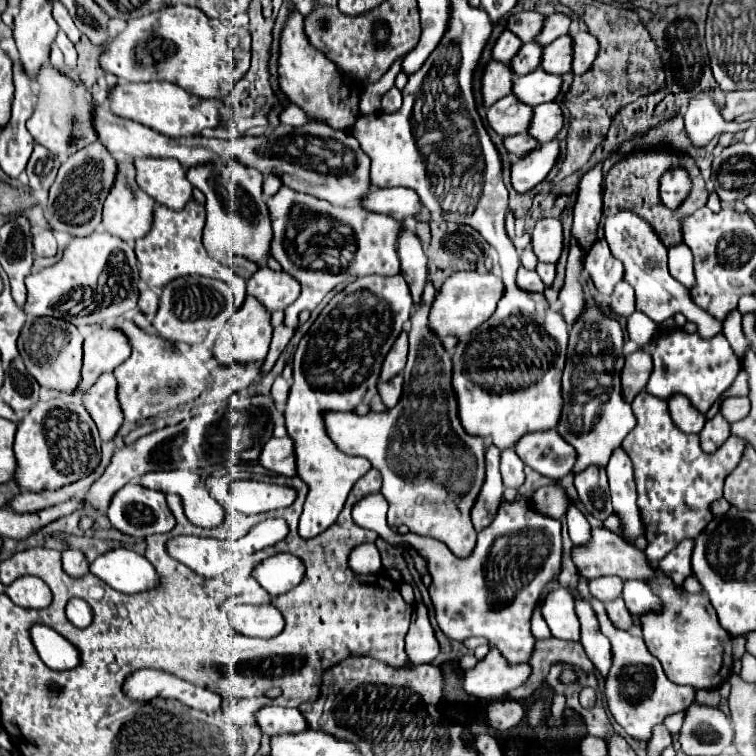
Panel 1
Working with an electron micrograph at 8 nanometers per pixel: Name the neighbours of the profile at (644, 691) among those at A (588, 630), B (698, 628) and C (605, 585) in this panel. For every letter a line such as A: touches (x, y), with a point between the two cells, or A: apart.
A: touches (611, 652)
B: touches (663, 669)
C: touches (596, 598)

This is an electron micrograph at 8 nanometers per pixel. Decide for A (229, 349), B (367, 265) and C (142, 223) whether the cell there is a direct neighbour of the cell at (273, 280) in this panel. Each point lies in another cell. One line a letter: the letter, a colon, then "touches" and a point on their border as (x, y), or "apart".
A: touches (260, 303)
B: touches (299, 284)
C: apart

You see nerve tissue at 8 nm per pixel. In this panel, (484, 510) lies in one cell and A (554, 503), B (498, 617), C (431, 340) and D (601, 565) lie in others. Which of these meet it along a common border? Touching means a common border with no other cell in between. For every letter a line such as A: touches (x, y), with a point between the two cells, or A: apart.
A: apart
B: touches (493, 518)
C: touches (479, 491)
D: apart

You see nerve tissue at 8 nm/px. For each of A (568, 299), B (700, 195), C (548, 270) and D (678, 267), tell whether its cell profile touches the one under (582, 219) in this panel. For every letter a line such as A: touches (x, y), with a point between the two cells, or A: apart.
A: touches (578, 246)
B: touches (602, 202)
C: apart
D: apart

